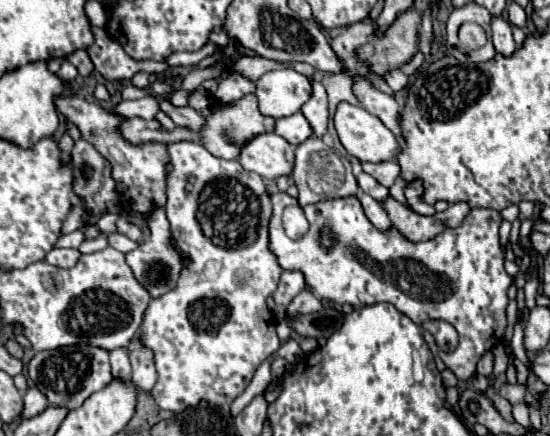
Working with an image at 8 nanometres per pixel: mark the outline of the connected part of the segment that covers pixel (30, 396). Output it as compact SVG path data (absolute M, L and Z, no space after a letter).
M28 389L24 395L24 411L22 411L22 419L30 419L40 415L44 409L48 407L48 401L44 401L42 393L36 393L36 389Z

